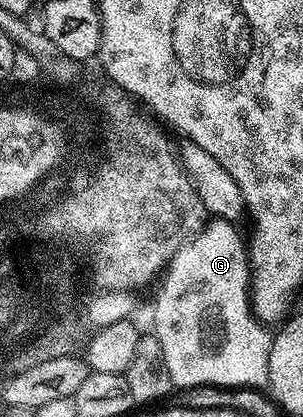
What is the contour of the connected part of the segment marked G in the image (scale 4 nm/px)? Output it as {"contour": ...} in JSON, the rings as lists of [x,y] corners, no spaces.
{"contour":[[[224,219],[209,220],[195,238],[179,247],[161,278],[162,285],[152,313],[152,331],[162,345],[166,367],[175,388],[216,385],[262,389],[268,384],[269,357],[274,335],[252,312],[250,255],[238,230],[235,224]]]}

